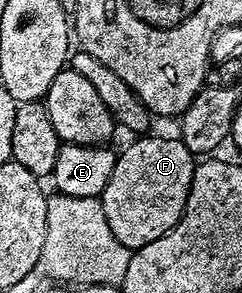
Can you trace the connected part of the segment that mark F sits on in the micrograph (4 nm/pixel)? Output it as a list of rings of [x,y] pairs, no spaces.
[[[139,136],[136,142],[131,142],[122,151],[118,151],[115,167],[113,168],[113,176],[109,176],[109,184],[105,184],[101,199],[103,201],[105,219],[109,222],[109,227],[112,229],[113,235],[132,252],[140,250],[145,244],[153,244],[153,240],[161,240],[161,236],[165,236],[165,232],[169,232],[177,224],[177,220],[181,220],[181,216],[185,212],[185,200],[189,196],[189,188],[193,180],[193,172],[197,165],[196,155],[189,152],[189,148],[185,148],[185,144],[179,141],[178,137],[171,138],[143,138],[147,136]]]

